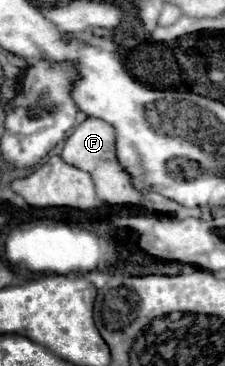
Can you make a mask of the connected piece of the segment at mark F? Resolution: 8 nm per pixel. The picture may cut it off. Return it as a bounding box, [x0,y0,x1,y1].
[62,118,150,208]

